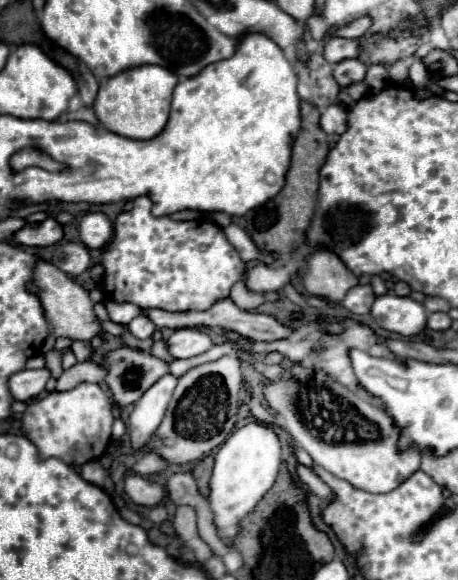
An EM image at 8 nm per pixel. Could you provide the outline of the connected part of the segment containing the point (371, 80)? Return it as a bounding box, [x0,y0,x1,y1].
[364,64,388,93]

